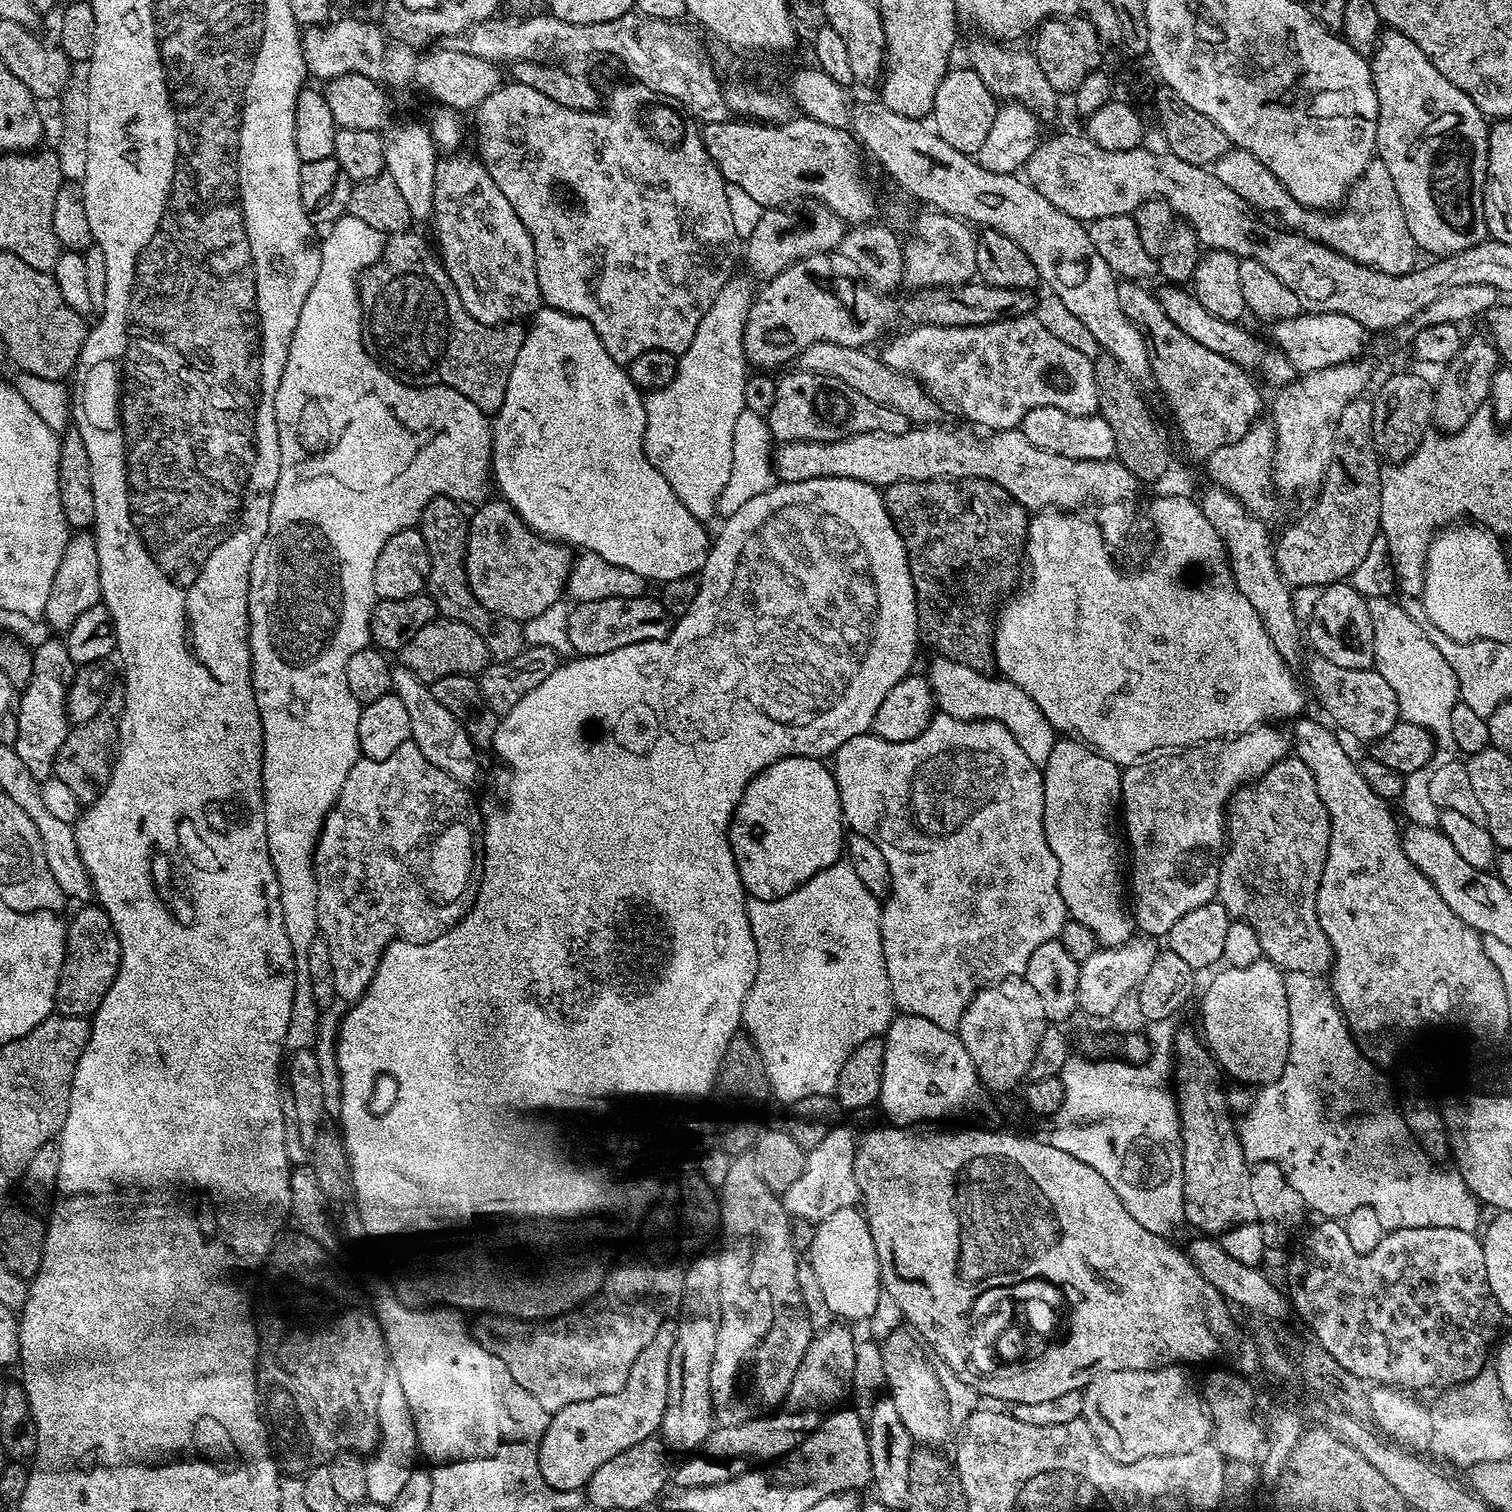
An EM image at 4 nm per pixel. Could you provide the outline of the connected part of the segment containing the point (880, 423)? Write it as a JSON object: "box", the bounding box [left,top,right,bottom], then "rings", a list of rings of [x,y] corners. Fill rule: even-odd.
{"box":[768,371,910,444],"rings":[[[785,371],[776,381],[778,394],[774,406],[770,406],[768,429],[772,431],[773,441],[780,444],[790,442],[832,442],[847,436],[857,436],[863,432],[881,432],[882,434],[906,434],[910,422],[906,414],[898,414],[890,406],[870,402],[866,394],[858,394],[854,386],[846,386],[833,376],[818,372]]]}

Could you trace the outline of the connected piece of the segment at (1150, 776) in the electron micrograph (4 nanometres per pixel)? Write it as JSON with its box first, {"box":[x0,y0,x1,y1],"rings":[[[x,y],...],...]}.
{"box":[1120,723,1290,938],"rings":[[[1271,723],[1262,724],[1258,728],[1251,728],[1249,732],[1244,732],[1240,736],[1234,736],[1231,738],[1225,738],[1223,740],[1206,740],[1203,744],[1197,744],[1195,746],[1189,746],[1183,750],[1173,751],[1171,754],[1160,754],[1155,758],[1145,758],[1137,763],[1127,765],[1123,769],[1121,778],[1120,778],[1120,799],[1122,801],[1122,809],[1124,808],[1124,828],[1128,831],[1128,840],[1126,836],[1126,844],[1132,847],[1132,876],[1130,872],[1130,915],[1134,921],[1135,927],[1139,929],[1141,933],[1145,936],[1155,937],[1155,938],[1164,938],[1167,937],[1168,931],[1170,930],[1170,926],[1174,926],[1174,922],[1178,920],[1178,918],[1182,918],[1182,914],[1190,914],[1190,910],[1198,910],[1198,906],[1202,906],[1203,904],[1211,904],[1213,901],[1217,899],[1216,891],[1218,890],[1218,874],[1220,873],[1220,865],[1218,863],[1218,853],[1221,851],[1222,845],[1226,840],[1226,805],[1230,799],[1230,794],[1235,792],[1237,788],[1245,785],[1247,782],[1253,781],[1255,778],[1259,778],[1263,776],[1266,770],[1270,770],[1273,766],[1279,761],[1284,759],[1285,756],[1289,755],[1290,752],[1290,740],[1283,736],[1282,733],[1279,732],[1279,727],[1273,726]]]}

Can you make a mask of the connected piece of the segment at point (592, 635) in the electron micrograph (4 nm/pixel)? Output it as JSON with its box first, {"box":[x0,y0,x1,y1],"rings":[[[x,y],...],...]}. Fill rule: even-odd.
{"box":[570,595,674,657],"rings":[[[655,595],[634,598],[602,598],[598,602],[576,604],[570,614],[570,649],[577,657],[610,654],[622,646],[664,640],[674,627],[674,618]]]}

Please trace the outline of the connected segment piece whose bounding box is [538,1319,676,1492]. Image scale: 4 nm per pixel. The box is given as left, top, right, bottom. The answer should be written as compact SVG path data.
M670 1319L653 1332L645 1343L642 1354L630 1370L630 1378L626 1378L626 1386L618 1394L599 1396L586 1402L574 1402L562 1410L551 1413L546 1430L542 1434L542 1442L538 1446L538 1466L542 1478L559 1492L575 1492L583 1489L588 1480L602 1466L602 1462L610 1462L614 1454L622 1454L630 1446L642 1442L647 1436L656 1436L660 1431L662 1414L666 1410L666 1394L668 1393L668 1367L670 1352L674 1350L676 1337L676 1320Z

